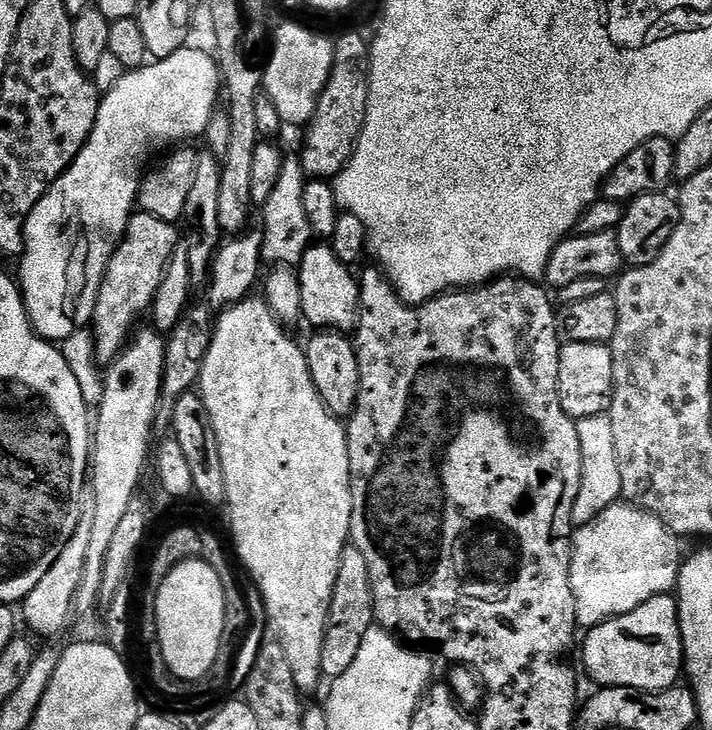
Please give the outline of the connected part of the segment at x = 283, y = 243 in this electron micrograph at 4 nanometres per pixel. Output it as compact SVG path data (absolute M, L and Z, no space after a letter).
M289 155L284 161L282 172L278 174L278 182L275 183L270 198L266 198L266 202L262 206L262 212L264 212L262 257L267 263L269 260L269 265L299 265L305 250L313 243L314 233L310 226L310 218L306 214L305 208L302 207L305 183L306 177L300 165L299 155Z

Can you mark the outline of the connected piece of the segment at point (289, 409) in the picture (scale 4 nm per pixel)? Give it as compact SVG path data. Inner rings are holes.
M247 298L239 300L223 309L215 317L212 341L204 355L200 370L198 391L210 414L210 426L214 426L214 438L218 438L218 458L222 458L222 475L226 478L226 509L228 520L232 523L232 540L236 543L236 552L244 563L246 571L252 575L254 583L260 587L260 596L264 599L264 608L268 611L268 628L271 635L282 646L286 659L290 662L290 671L301 693L308 694L319 686L324 676L322 670L322 642L328 625L328 611L334 594L334 582L338 580L338 566L344 549L349 547L352 535L352 475L350 474L350 454L348 453L348 434L345 425L326 410L314 382L310 378L310 366L306 366L304 349L287 336L285 325L281 324L270 310L267 300Z

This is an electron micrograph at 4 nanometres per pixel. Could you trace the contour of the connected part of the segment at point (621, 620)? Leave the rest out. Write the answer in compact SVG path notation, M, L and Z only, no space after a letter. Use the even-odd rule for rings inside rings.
M675 595L655 596L650 598L650 602L642 602L642 606L638 606L638 610L630 610L630 614L622 614L610 618L606 622L602 622L597 628L587 629L584 640L584 668L588 671L588 676L592 680L597 680L597 685L606 688L637 688L643 692L661 692L667 688L677 687L679 678L681 679L684 672L684 643L682 642L682 634L680 633L680 605L677 604Z

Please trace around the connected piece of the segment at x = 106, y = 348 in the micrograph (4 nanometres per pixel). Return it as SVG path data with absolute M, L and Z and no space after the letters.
M141 211L128 219L124 238L108 260L92 315L90 331L95 340L97 361L111 362L124 349L137 327L136 319L151 309L158 282L162 282L162 274L177 250L177 225L167 224L162 218Z

